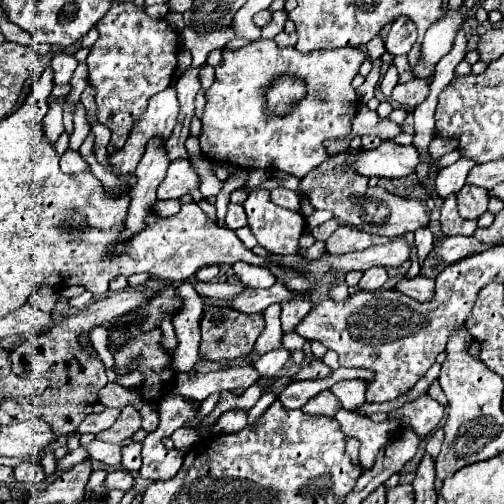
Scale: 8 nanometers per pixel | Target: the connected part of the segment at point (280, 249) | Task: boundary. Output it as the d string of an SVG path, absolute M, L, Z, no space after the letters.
M254 190L244 202L248 228L258 244L274 254L296 254L298 240L304 230L304 216L276 206L268 190Z

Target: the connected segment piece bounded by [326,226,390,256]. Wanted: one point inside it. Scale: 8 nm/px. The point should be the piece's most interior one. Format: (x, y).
(345, 239)

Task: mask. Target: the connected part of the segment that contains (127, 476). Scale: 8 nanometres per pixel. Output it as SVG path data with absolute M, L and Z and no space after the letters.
M114 470L114 472L110 472L108 478L106 478L106 488L108 488L108 492L110 492L112 488L118 488L118 490L130 490L132 482L134 482L134 478L132 478L130 472Z

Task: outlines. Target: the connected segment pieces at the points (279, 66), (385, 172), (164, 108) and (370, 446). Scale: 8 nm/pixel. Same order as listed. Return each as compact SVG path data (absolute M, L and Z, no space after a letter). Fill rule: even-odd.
M256 40L238 50L222 50L222 60L214 68L214 84L206 90L206 106L202 114L202 132L200 132L200 148L202 154L216 162L226 162L240 168L262 168L262 170L282 170L296 178L304 178L312 168L328 160L326 148L322 142L326 138L346 138L352 128L352 116L358 108L358 98L354 88L350 86L354 76L358 74L360 64L366 54L360 48L334 48L302 54L296 48L278 48L274 40ZM290 72L306 82L308 94L292 112L282 116L266 116L264 92L268 84L278 76Z
M382 142L374 150L360 150L350 166L360 176L372 178L406 178L418 164L418 150L414 146L400 146L394 142Z
M166 88L166 90L158 92L156 96L152 96L150 102L148 102L148 108L144 110L144 114L134 122L134 128L132 128L132 132L130 132L124 148L108 152L108 164L114 168L114 172L118 176L122 176L122 174L134 176L136 164L142 160L148 142L154 140L154 138L160 138L164 142L168 140L168 136L172 134L172 130L176 126L176 114L178 114L178 100L176 100L176 90L174 88Z
M338 410L336 420L342 424L342 432L350 438L360 440L360 466L362 470L370 470L374 466L378 450L388 442L390 434L396 432L396 420L374 422L368 416L354 414L350 410Z

